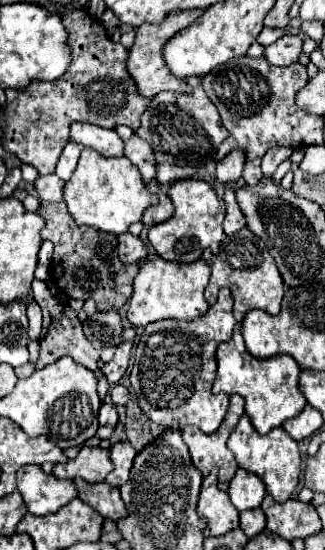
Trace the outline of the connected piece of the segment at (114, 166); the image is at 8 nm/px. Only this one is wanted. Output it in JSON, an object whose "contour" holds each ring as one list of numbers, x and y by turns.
{"contour":[[83,149,73,177,65,183,65,203,77,225,121,235,131,223,141,221,143,211,155,203,155,195,145,189,141,173,125,157,101,157,97,151]]}

